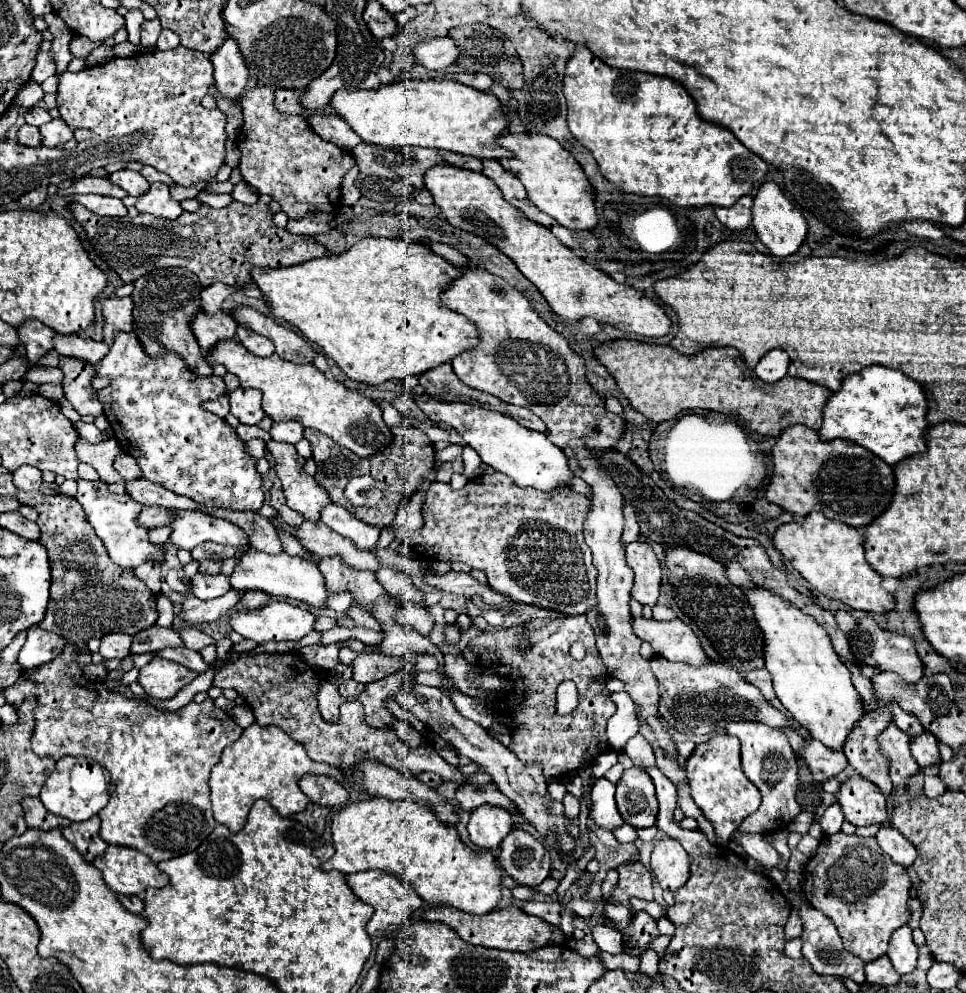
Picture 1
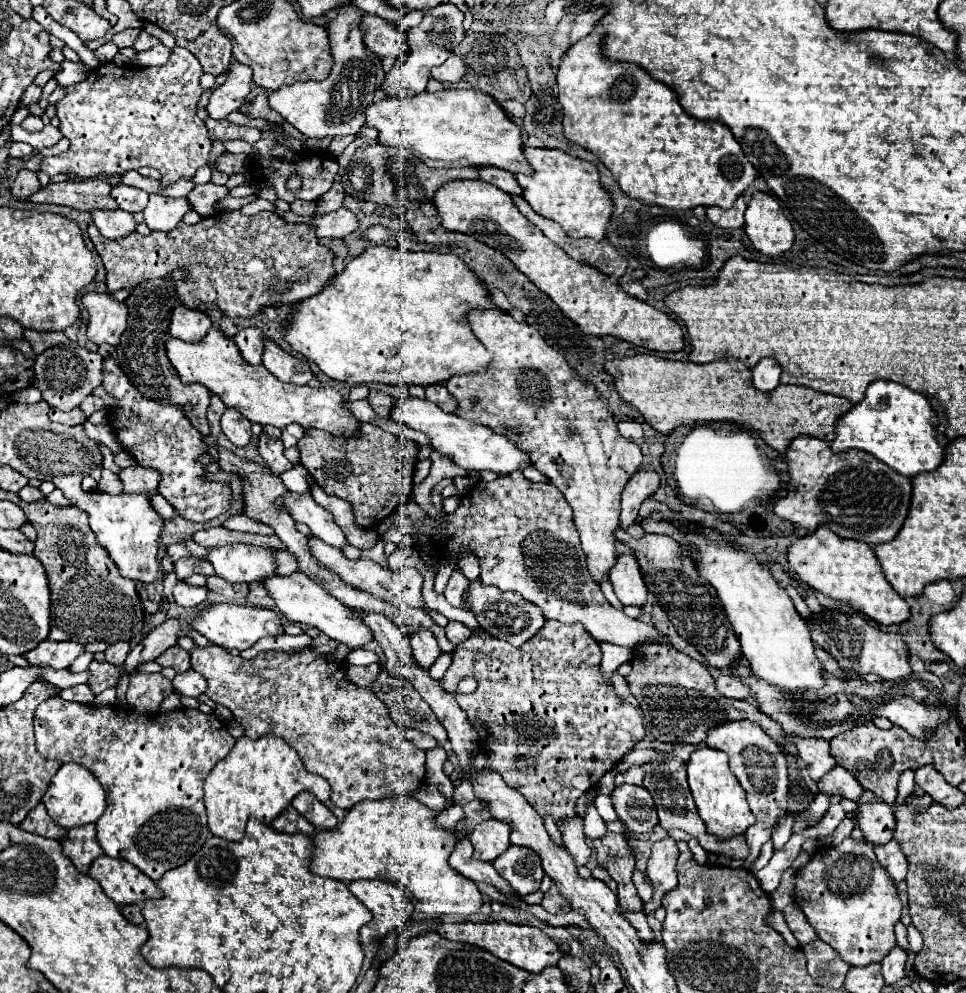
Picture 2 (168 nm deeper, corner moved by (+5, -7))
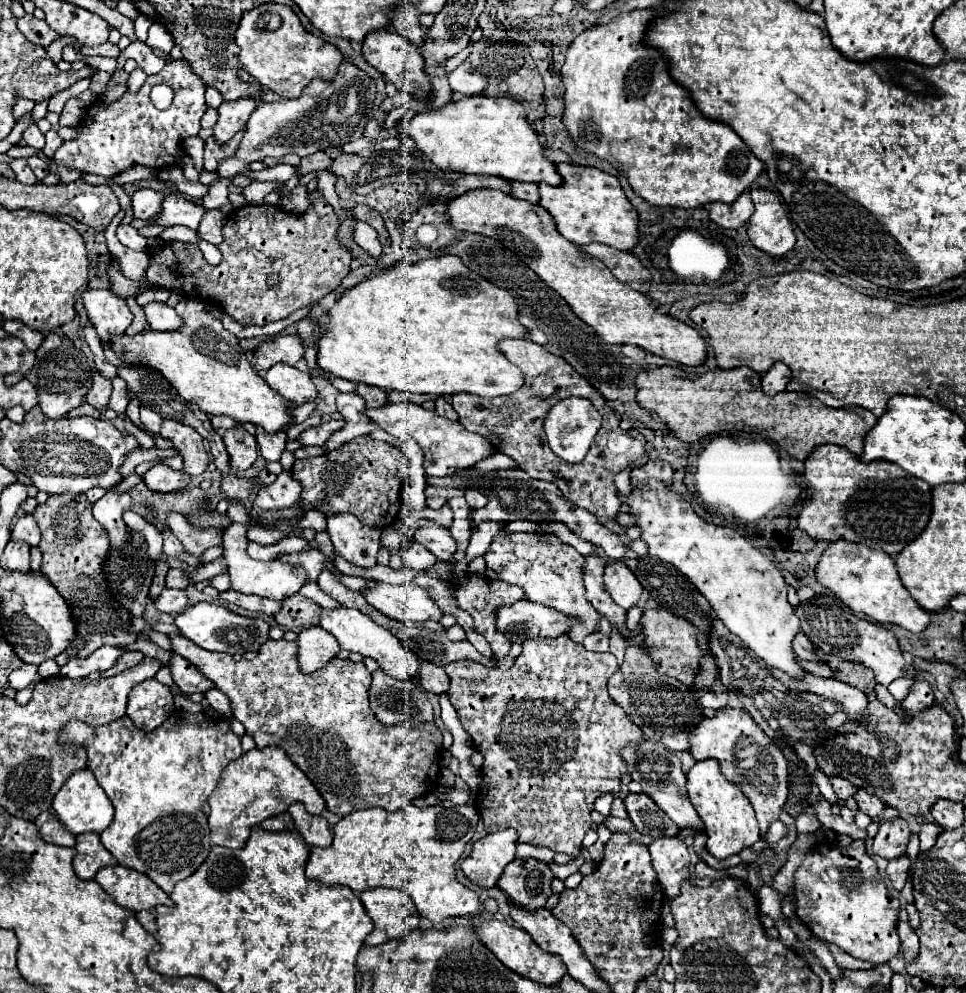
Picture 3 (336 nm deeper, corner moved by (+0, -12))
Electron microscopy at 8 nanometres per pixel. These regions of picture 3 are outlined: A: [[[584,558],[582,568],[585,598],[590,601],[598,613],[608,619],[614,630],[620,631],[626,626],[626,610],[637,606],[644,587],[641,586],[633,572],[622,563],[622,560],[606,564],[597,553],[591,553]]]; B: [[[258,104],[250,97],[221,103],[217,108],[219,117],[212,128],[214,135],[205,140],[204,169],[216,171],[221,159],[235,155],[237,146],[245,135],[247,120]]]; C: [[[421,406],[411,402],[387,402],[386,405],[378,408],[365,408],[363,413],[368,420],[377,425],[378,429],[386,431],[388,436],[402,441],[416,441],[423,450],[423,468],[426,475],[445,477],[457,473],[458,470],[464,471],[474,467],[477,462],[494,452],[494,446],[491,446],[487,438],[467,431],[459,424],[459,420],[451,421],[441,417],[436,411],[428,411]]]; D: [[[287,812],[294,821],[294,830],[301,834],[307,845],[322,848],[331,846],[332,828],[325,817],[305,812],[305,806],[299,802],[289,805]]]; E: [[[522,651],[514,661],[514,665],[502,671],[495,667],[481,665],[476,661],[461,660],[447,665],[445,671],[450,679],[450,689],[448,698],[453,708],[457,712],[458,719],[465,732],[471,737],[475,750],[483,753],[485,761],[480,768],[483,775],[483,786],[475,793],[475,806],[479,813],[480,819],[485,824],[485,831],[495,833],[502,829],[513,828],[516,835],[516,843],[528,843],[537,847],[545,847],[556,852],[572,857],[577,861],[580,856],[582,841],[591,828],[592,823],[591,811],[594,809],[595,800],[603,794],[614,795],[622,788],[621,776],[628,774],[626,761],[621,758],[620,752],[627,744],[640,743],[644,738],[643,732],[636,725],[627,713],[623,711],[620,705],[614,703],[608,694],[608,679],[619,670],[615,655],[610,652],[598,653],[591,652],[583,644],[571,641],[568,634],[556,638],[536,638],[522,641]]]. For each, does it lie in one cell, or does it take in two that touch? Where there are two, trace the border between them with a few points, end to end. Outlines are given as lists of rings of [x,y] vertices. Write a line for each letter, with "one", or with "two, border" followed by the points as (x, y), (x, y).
A: two, border (605, 563), (602, 573), (603, 587), (625, 610)
B: two, border (244, 130), (240, 130), (223, 145), (219, 145), (213, 137)
C: one
D: one
E: one

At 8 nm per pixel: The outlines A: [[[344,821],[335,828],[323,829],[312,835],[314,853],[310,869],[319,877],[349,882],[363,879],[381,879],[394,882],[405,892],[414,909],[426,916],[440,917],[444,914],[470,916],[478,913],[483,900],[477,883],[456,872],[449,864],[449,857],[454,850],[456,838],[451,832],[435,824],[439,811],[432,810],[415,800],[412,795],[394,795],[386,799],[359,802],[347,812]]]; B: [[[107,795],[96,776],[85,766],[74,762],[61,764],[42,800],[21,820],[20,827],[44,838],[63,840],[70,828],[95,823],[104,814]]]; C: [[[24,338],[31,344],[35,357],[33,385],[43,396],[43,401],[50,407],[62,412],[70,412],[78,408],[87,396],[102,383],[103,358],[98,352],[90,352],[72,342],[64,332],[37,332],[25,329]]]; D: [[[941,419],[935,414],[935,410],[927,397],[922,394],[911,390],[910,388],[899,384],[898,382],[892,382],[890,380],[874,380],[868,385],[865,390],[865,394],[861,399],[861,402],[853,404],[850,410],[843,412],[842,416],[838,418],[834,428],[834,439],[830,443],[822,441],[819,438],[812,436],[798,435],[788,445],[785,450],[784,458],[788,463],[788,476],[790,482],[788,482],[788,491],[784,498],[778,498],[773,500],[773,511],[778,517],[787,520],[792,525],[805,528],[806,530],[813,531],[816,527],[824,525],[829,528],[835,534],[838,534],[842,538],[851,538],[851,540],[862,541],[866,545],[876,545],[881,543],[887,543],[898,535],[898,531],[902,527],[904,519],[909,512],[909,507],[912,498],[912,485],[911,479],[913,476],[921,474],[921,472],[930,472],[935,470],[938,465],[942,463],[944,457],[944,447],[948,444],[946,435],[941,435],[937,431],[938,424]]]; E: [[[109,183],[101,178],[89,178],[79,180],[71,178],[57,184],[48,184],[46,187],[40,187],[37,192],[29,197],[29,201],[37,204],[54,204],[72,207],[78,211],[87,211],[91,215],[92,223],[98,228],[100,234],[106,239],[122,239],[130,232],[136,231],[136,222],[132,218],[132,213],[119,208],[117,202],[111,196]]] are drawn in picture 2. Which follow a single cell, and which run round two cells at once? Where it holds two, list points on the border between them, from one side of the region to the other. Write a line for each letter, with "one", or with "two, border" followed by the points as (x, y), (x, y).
A: one
B: two, border (41, 801), (48, 815), (56, 823), (68, 829)
C: two, border (70, 341), (48, 347), (36, 354)
D: two, border (829, 443), (831, 451), (838, 452), (850, 448), (867, 451), (895, 471), (911, 478)
E: two, border (118, 207), (111, 209), (94, 208), (89, 213)

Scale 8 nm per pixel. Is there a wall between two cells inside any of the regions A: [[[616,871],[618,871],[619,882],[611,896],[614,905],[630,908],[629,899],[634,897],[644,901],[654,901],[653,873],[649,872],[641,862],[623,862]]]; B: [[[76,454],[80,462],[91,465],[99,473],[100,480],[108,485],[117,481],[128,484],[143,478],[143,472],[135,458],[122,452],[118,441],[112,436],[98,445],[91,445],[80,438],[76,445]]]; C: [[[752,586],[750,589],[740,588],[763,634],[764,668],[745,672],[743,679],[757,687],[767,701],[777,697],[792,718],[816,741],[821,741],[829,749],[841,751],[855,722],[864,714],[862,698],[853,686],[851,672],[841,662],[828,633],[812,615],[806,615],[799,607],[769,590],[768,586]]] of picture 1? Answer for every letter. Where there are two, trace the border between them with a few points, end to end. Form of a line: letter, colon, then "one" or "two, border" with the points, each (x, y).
A: one
B: two, border (122, 452), (114, 459), (113, 467), (123, 480)
C: two, border (764, 667), (771, 677), (773, 692), (776, 696)

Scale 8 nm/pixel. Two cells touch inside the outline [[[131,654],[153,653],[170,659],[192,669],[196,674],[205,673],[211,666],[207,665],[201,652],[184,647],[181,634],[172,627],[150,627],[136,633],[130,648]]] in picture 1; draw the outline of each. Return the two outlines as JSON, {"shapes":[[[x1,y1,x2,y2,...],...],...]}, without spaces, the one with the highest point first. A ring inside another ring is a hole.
{"shapes":[[[155,625,134,635,130,652,131,654,156,654,167,648,184,648,181,634,172,627,163,628]],[[187,647,162,649,162,652,156,652,155,655,175,661,179,665,184,665,187,669,192,669,196,674,205,673,211,668,204,661,201,652]]]}

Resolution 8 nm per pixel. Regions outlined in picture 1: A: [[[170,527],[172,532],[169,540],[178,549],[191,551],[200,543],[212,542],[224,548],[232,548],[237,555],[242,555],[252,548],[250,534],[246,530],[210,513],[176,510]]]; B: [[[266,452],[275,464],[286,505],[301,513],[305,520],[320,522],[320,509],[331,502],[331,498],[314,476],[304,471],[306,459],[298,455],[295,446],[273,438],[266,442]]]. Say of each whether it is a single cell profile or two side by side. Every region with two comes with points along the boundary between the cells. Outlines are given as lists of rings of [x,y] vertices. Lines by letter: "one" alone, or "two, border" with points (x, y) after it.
A: one
B: one

